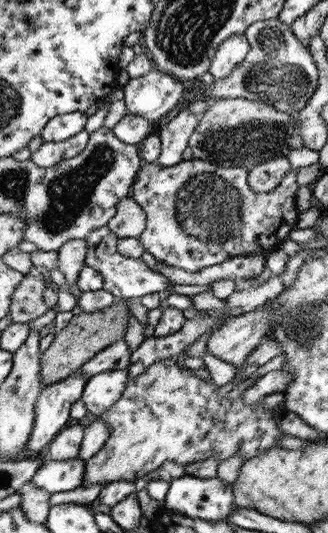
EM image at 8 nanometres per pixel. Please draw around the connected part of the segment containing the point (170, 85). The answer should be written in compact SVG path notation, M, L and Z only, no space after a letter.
M153 67L147 75L130 78L128 85L123 89L123 100L126 103L126 109L130 115L136 115L136 117L148 119L154 123L170 112L174 112L184 99L184 96L188 94L189 89L190 86L188 84L180 83L176 77L166 75L166 73L160 73L158 68Z

